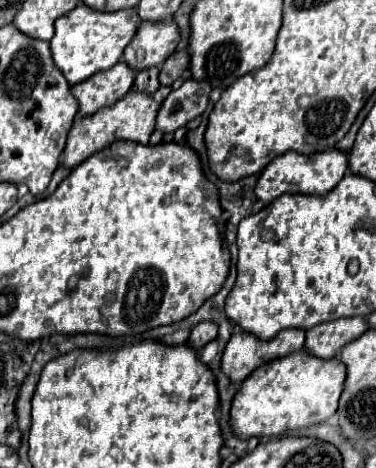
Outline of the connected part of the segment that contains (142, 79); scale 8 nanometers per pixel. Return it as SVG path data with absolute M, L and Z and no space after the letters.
M149 68L149 70L141 70L137 76L135 76L135 82L133 82L133 92L145 92L145 94L153 94L157 88L159 88L159 68Z

